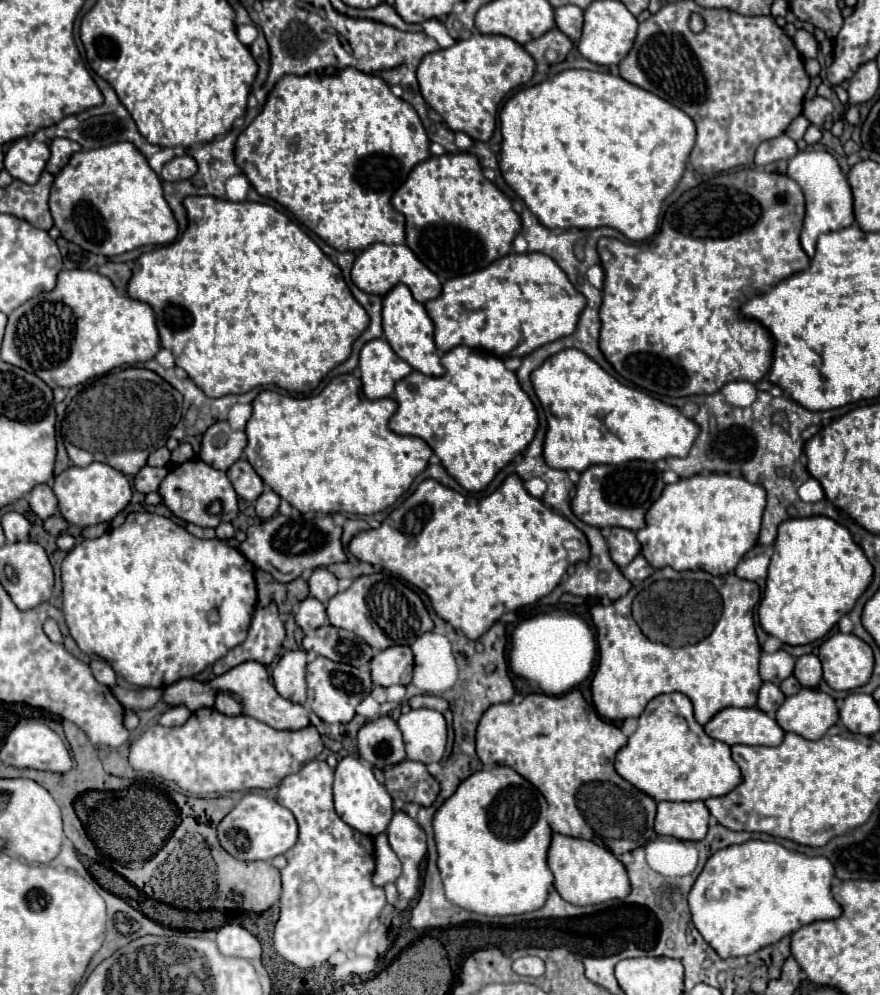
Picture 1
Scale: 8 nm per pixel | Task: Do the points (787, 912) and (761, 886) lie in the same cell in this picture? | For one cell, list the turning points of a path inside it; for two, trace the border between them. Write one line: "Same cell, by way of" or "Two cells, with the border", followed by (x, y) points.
Same cell, by way of (773, 886)

